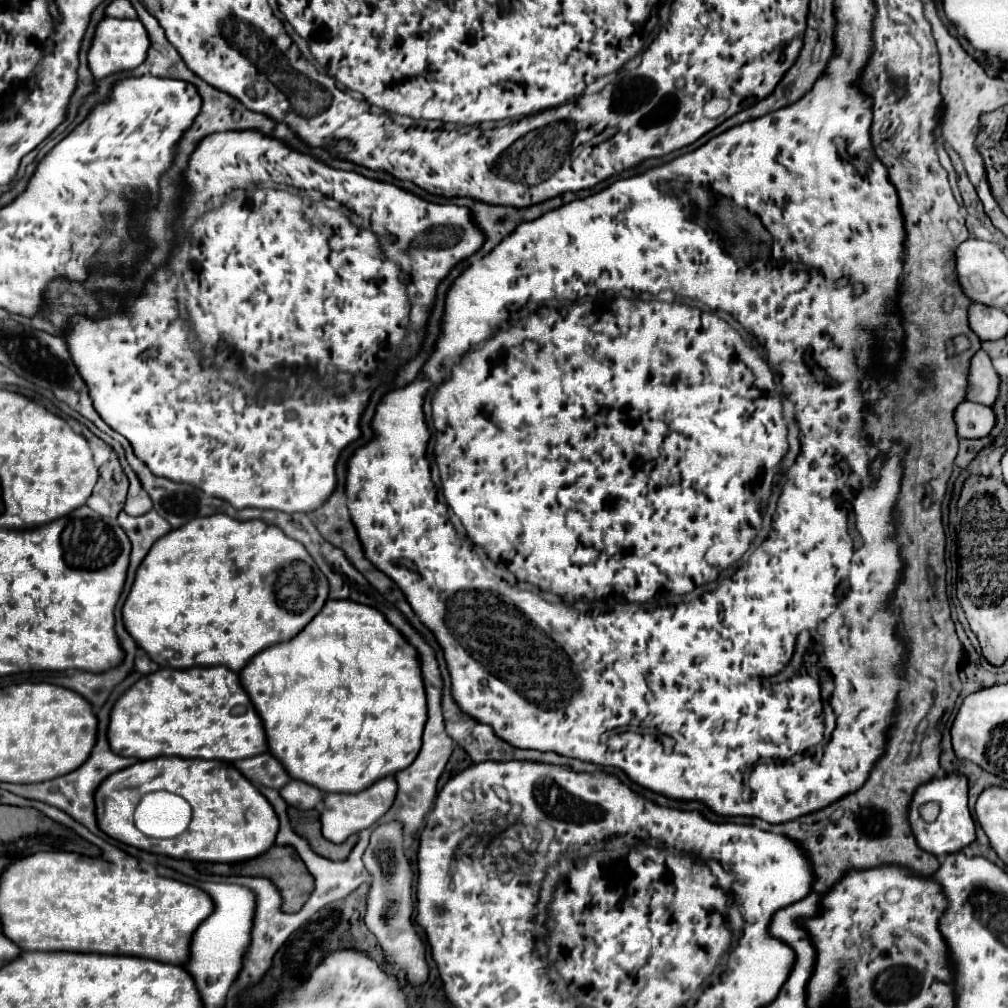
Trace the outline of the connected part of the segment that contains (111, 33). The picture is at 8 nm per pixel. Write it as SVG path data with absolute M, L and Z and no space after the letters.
M104 17L96 29L92 47L88 51L88 63L90 71L96 79L104 79L108 75L114 75L118 71L132 71L140 63L144 63L144 55L148 53L148 33L144 31L144 25L138 19L112 19Z

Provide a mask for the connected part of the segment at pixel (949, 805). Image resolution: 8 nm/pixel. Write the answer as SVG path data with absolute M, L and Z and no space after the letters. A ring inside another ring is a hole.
M948 775L944 779L932 779L926 785L918 787L916 793L914 793L914 799L910 803L910 825L912 825L912 833L918 841L918 845L924 851L928 851L936 857L950 855L950 853L956 853L956 851L962 851L964 847L968 847L976 839L976 825L972 821L970 809L968 809L968 783L966 783L966 777ZM928 801L934 801L934 803L940 805L940 815L934 823L926 823L920 817L920 811L918 811L920 805L924 805Z

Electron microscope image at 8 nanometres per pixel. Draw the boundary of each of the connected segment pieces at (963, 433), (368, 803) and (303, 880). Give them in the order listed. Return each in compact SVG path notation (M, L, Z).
M964 401L956 409L956 425L958 425L960 437L982 439L982 437L988 437L990 431L994 429L996 415L990 407L984 407L972 401Z
M382 777L368 789L354 793L354 795L342 795L342 793L328 793L324 797L326 809L322 811L322 835L328 837L332 843L344 843L352 833L358 833L366 827L372 827L394 803L398 791L398 783L394 777Z
M274 845L264 855L250 859L245 866L248 867L248 875L276 881L278 891L284 895L282 909L286 913L300 911L314 891L312 875L308 873L300 855L296 855L296 849L290 845Z

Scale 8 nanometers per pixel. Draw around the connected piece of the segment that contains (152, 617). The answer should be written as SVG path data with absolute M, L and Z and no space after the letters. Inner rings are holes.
M216 513L210 517L196 517L192 521L188 521L188 525L182 525L180 529L170 531L168 535L164 535L164 539L156 541L156 547L152 547L152 551L144 557L144 563L140 565L140 571L136 571L136 579L132 585L132 591L124 603L122 609L122 617L124 617L124 625L128 629L128 633L136 639L136 643L160 665L168 665L172 669L190 669L190 667L212 667L212 665L224 665L232 671L242 671L246 667L246 663L258 655L260 651L264 651L270 645L276 643L284 643L288 639L292 639L294 635L298 635L314 617L316 613L324 607L328 599L328 579L324 577L324 573L320 571L320 567L316 565L316 561L312 559L312 555L306 551L306 547L284 535L284 531L276 525L268 525L264 521L236 521L228 515Z

